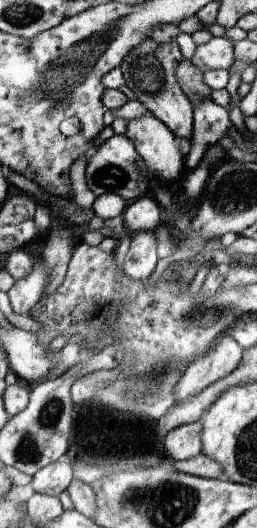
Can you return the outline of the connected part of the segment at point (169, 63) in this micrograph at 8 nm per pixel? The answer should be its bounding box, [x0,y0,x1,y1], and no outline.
[119,36,193,139]

